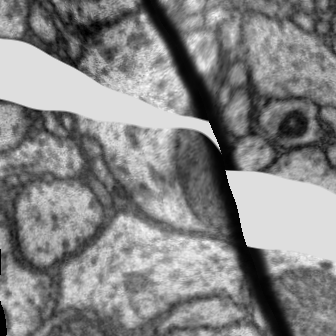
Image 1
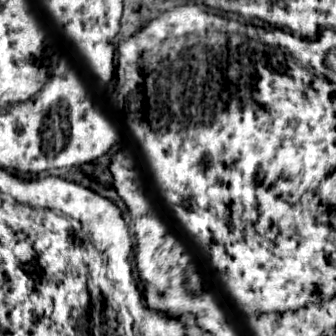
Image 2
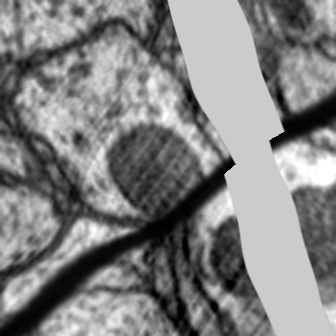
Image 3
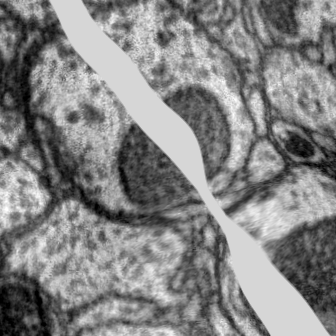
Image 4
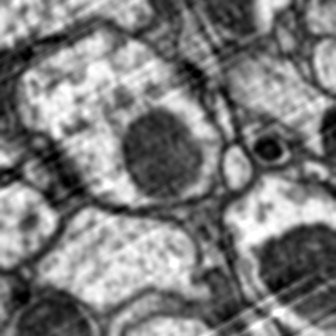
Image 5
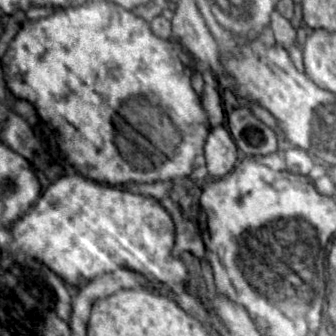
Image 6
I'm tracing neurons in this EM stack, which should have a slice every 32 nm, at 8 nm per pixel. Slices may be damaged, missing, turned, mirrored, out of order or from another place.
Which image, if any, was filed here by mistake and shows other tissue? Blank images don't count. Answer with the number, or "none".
2

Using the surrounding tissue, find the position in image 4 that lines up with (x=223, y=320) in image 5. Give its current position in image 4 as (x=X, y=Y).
(x=196, y=328)

